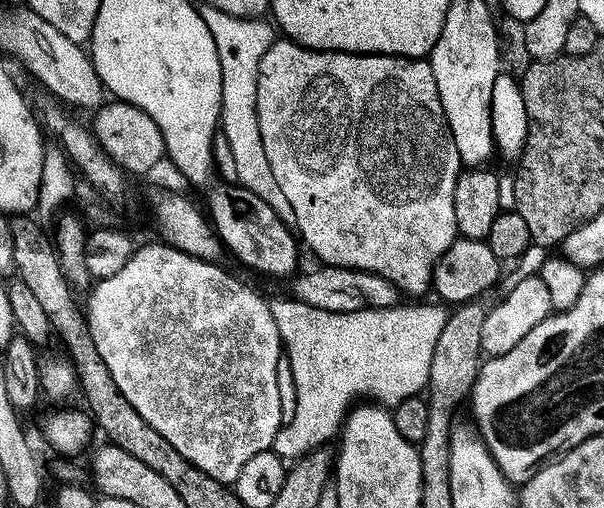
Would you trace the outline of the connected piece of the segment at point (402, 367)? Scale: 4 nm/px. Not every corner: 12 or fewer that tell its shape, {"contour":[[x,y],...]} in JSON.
{"contour":[[268,302],[295,387],[272,448],[328,444],[359,399],[428,386],[439,303]]}

